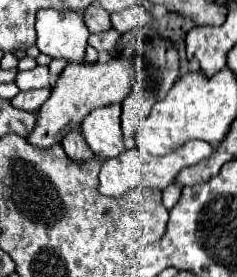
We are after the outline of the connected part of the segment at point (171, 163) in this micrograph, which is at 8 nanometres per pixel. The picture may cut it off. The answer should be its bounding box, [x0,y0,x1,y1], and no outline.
[98,141,214,197]

